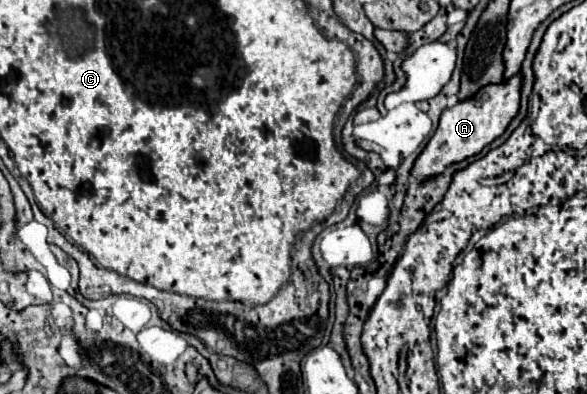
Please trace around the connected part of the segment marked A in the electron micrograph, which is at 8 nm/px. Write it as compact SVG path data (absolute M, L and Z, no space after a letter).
M515 75L513 79L509 79L509 83L485 87L485 91L479 91L473 99L467 99L465 103L459 101L451 109L443 111L435 135L413 163L411 177L415 177L417 181L429 181L441 175L449 165L479 155L485 145L493 143L499 135L503 135L511 119L517 115L519 91L521 91L521 75Z

